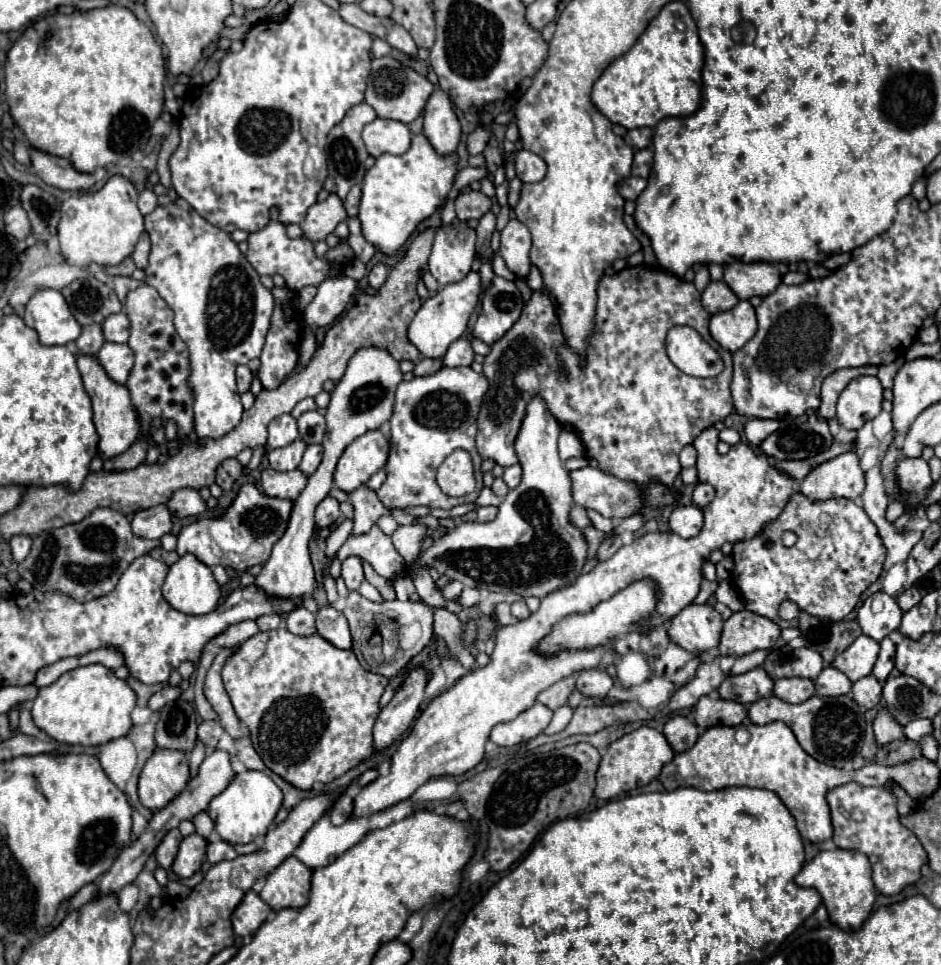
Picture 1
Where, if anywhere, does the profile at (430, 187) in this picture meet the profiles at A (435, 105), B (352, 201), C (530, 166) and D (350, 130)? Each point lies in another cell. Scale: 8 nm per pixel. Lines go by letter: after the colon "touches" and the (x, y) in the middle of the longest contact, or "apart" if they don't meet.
A: touches (434, 148)
B: touches (360, 201)
C: apart
D: touches (364, 176)

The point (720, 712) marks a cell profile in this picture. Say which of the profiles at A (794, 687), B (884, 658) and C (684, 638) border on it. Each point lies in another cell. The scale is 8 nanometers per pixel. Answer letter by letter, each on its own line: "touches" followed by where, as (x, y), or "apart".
A: apart
B: apart
C: apart

